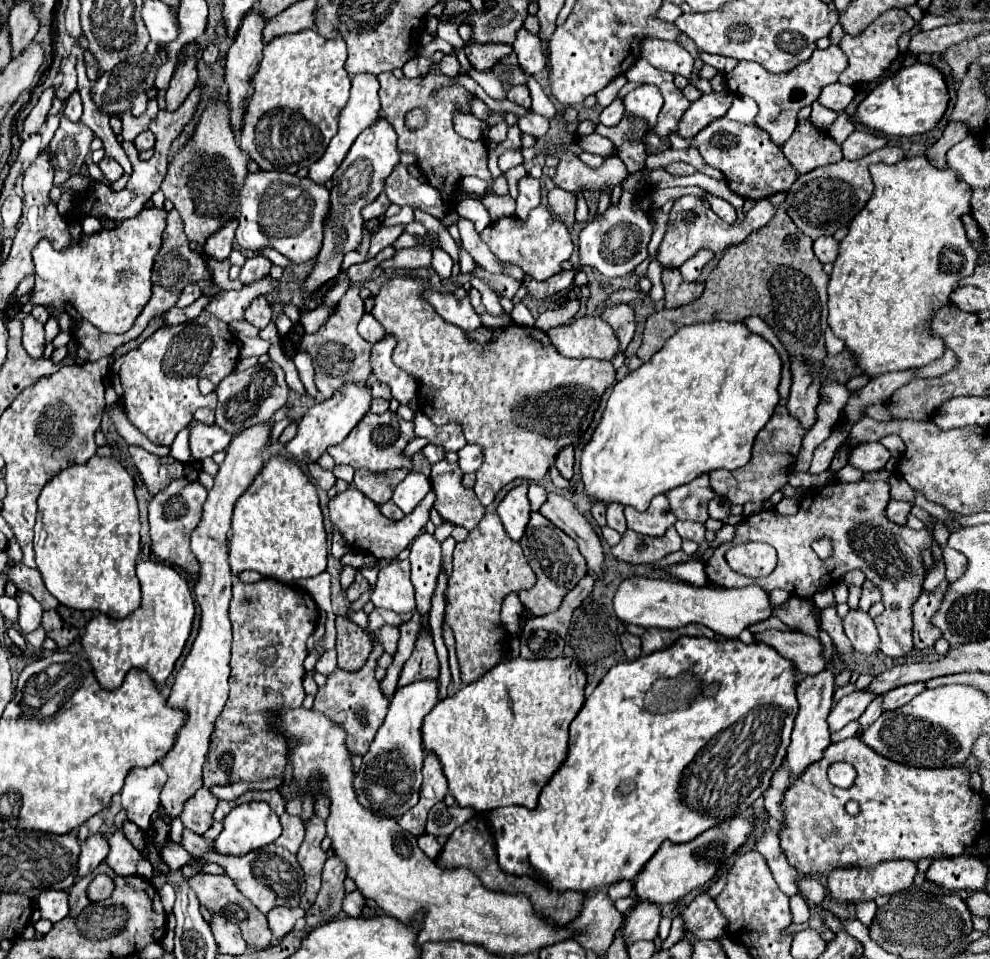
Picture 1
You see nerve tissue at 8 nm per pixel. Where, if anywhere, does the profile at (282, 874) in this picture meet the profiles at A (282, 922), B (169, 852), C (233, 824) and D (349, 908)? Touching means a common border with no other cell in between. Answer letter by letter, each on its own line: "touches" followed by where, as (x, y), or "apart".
A: touches (282, 906)
B: touches (186, 851)
C: touches (237, 855)
D: apart

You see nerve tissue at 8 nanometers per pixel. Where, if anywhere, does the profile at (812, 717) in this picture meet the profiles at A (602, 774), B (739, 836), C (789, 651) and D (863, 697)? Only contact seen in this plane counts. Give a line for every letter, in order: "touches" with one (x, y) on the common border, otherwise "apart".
A: touches (794, 719)
B: apart
C: touches (824, 661)
D: touches (827, 718)

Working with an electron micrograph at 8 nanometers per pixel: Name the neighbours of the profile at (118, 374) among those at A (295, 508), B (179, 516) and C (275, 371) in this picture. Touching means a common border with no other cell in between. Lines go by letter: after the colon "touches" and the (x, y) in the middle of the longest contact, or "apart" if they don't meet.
A: apart
B: apart
C: touches (224, 377)

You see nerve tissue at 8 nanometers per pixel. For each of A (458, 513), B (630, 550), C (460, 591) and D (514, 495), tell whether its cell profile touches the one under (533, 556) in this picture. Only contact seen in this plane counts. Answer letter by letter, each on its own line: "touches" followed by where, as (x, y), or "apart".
A: apart
B: apart
C: touches (529, 567)
D: touches (525, 526)

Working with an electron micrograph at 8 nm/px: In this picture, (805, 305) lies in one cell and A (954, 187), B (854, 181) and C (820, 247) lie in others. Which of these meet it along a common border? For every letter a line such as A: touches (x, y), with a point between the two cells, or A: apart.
A: touches (827, 302)
B: touches (797, 226)
C: touches (815, 254)

